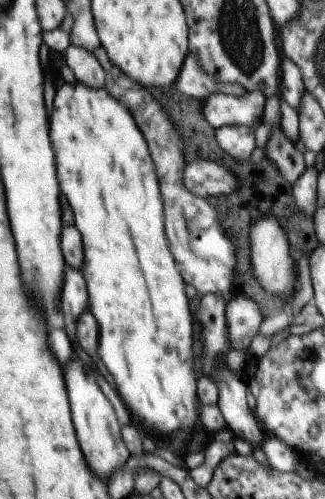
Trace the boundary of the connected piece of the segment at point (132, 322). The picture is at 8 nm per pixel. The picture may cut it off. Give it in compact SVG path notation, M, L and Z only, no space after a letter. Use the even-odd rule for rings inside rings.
M74 82L74 84L66 83L62 85L58 91L55 91L53 100L53 109L50 113L50 135L52 135L52 145L56 149L56 165L58 165L58 181L60 181L60 189L66 195L66 199L70 201L70 207L74 209L74 225L78 227L82 241L84 241L84 277L88 283L88 295L90 295L90 311L96 317L98 325L100 325L100 357L104 361L104 365L108 367L110 375L114 377L118 391L122 395L122 399L126 401L128 409L132 409L132 413L136 417L140 417L148 427L152 429L160 429L160 433L170 435L172 431L188 430L192 433L198 428L198 413L196 413L196 375L192 371L192 317L190 317L190 309L188 309L188 299L184 295L184 281L180 275L180 269L174 263L174 257L170 253L166 235L164 235L164 207L162 207L162 197L160 197L160 187L158 187L158 179L156 179L156 171L154 171L154 163L152 157L148 153L146 141L140 133L140 129L136 127L130 111L116 101L104 86L100 89L90 89L82 82Z

